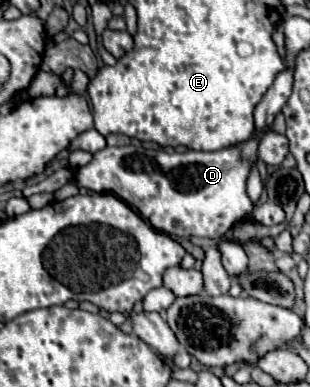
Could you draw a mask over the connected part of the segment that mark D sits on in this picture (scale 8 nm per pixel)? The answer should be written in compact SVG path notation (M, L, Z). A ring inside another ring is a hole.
M294 63L286 67L254 109L254 133L248 141L214 153L170 153L146 147L106 147L76 171L76 185L96 193L112 193L134 207L150 225L174 237L222 237L236 223L252 215L254 205L246 193L246 179L258 159L258 141L292 93ZM192 185L192 187L176 187Z

